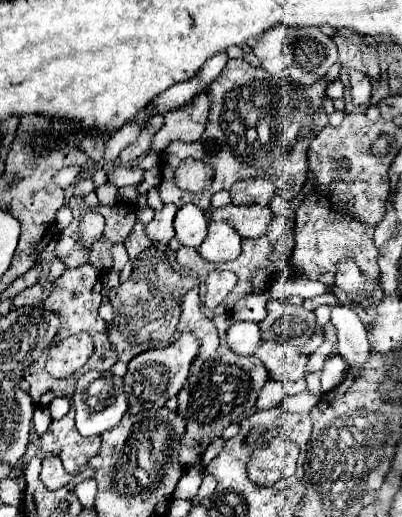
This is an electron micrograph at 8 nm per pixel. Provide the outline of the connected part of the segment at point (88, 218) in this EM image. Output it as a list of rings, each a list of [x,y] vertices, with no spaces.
[[[98,211],[82,213],[78,225],[78,243],[82,247],[90,249],[90,245],[102,237],[102,231],[104,231],[104,217]]]

